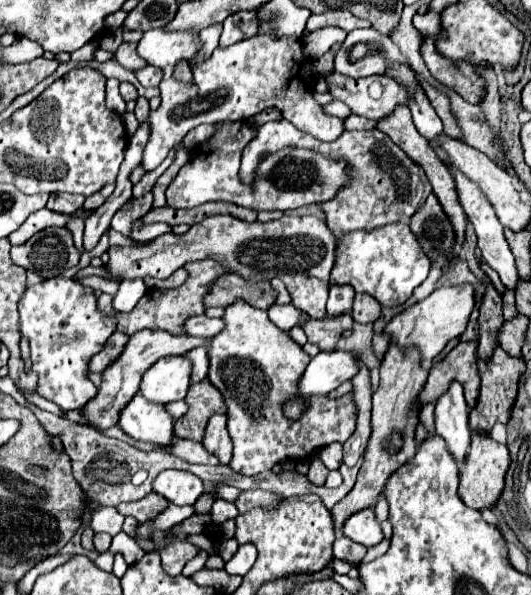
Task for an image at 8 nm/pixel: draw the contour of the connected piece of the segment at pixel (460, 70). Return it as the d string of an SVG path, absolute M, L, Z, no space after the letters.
M433 38L423 40L421 56L425 60L427 70L431 72L431 76L437 82L455 90L469 104L479 104L483 100L485 80L481 78L481 74L473 66L469 66L469 64L453 66L443 56L437 56L437 50L433 48Z

